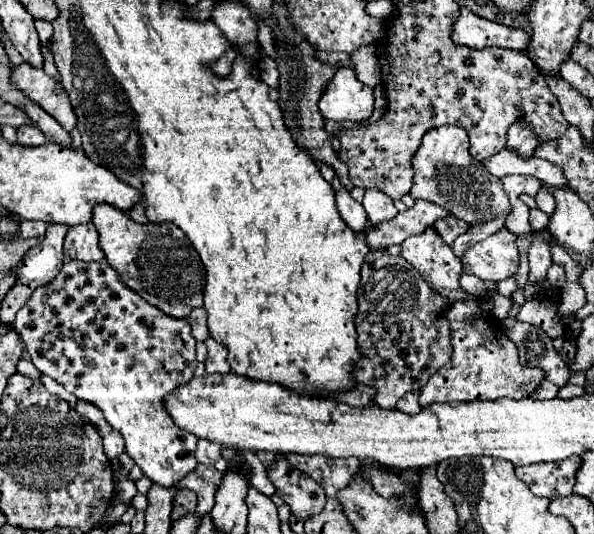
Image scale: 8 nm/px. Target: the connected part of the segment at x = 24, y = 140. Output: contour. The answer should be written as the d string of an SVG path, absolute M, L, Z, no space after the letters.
M24 125L24 127L18 127L18 143L24 147L38 147L46 143L46 137L38 127Z

